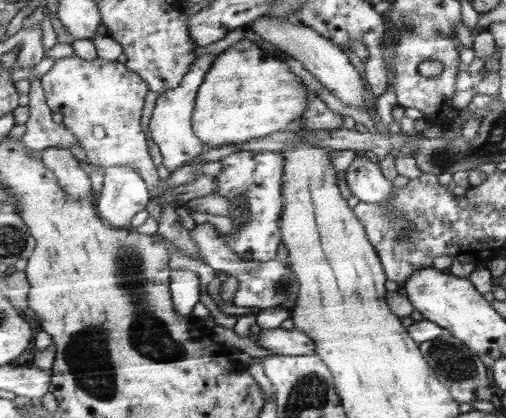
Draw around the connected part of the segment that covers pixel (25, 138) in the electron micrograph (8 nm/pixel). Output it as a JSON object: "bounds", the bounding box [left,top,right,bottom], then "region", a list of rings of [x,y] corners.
{"bounds":[19,76,78,155],"region":[[[37,76],[28,78],[31,80],[31,89],[27,93],[29,100],[29,120],[24,124],[26,132],[19,139],[21,145],[31,151],[31,155],[41,155],[45,149],[66,149],[78,146],[73,133],[62,123],[52,120],[52,111],[46,102],[42,83]]]}

